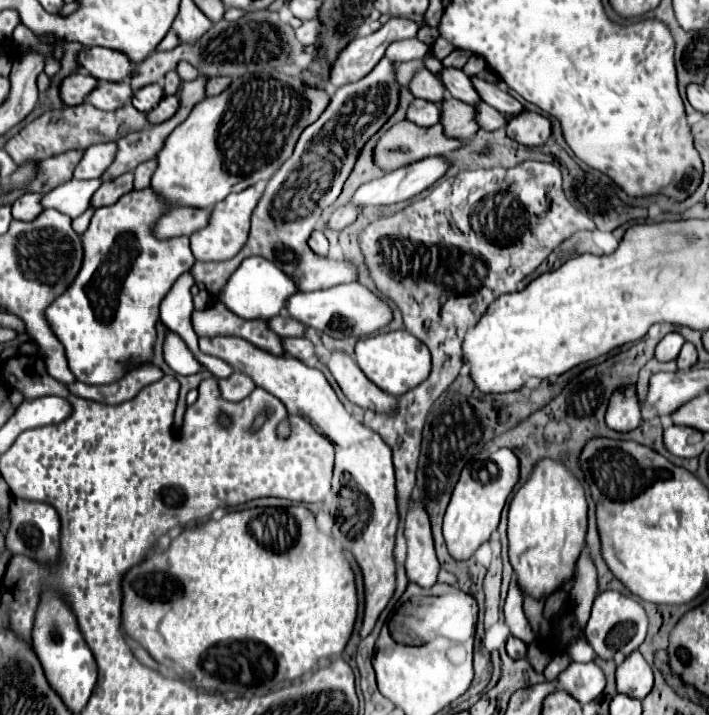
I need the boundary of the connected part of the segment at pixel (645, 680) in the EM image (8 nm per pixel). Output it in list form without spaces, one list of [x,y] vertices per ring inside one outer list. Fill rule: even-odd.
[[[640,651],[630,653],[630,657],[626,657],[622,665],[618,665],[616,669],[618,693],[644,699],[652,691],[652,685],[654,685],[652,669]]]

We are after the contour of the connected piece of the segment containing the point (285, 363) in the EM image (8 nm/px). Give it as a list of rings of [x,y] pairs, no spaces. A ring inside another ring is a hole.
[[[230,335],[218,337],[200,337],[200,351],[212,357],[226,361],[234,371],[246,373],[256,387],[266,389],[276,395],[290,415],[299,415],[314,425],[322,435],[334,443],[336,449],[336,469],[334,469],[334,487],[340,499],[338,507],[338,529],[340,541],[350,549],[364,573],[366,589],[366,609],[360,637],[368,637],[374,629],[380,613],[388,605],[396,589],[396,529],[398,529],[398,509],[396,509],[396,479],[392,467],[392,451],[384,439],[368,429],[364,423],[356,421],[340,403],[334,389],[326,381],[324,373],[306,367],[302,361],[286,355],[270,355],[250,341]],[[336,397],[336,399],[324,399]]]

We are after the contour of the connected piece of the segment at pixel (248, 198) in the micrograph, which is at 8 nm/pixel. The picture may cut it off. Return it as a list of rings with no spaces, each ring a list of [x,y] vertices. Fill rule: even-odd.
[[[254,185],[240,193],[232,193],[230,197],[226,197],[226,201],[222,201],[220,205],[214,205],[208,225],[190,237],[192,253],[196,261],[224,261],[224,259],[234,257],[248,239],[250,213],[254,211],[254,205],[258,203],[260,197],[262,197],[262,189]]]

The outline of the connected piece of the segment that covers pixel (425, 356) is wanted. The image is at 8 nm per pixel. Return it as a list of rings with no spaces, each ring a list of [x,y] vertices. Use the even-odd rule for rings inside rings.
[[[400,329],[390,333],[380,333],[372,337],[362,337],[356,343],[356,361],[364,375],[382,391],[400,397],[402,393],[420,385],[430,373],[430,351],[412,333]]]

